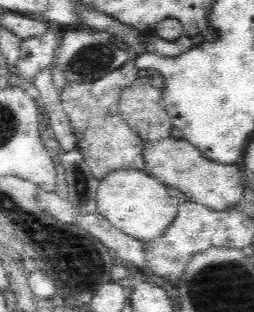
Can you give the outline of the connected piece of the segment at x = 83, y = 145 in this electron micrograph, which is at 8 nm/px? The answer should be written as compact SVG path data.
M126 61L118 69L110 71L91 83L68 82L61 92L63 110L66 112L72 132L76 136L77 150L96 179L102 179L114 170L143 169L144 140L125 122L118 111L118 102L124 87L138 78L135 61Z

